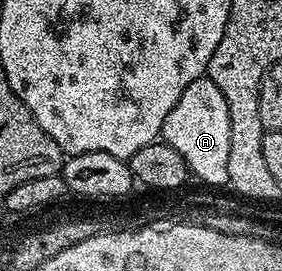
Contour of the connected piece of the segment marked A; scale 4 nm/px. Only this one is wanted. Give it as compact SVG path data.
M209 78L193 81L185 93L181 93L181 101L173 105L169 117L165 117L162 142L167 143L185 161L188 172L195 175L203 183L211 187L228 186L229 177L229 105L225 105L225 97L217 85Z

